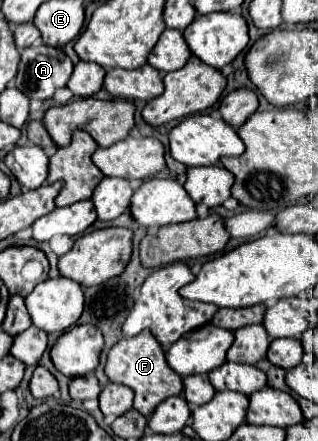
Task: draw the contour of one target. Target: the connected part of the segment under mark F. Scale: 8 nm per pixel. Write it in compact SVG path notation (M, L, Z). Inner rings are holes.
M141 331L137 337L121 339L119 343L115 343L107 355L105 375L109 377L109 381L127 385L135 391L133 409L137 409L145 417L149 417L161 401L173 395L181 395L183 391L183 379L167 365L165 353L151 335L151 331Z

